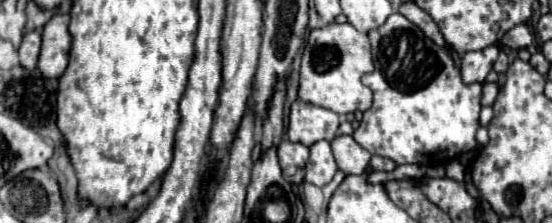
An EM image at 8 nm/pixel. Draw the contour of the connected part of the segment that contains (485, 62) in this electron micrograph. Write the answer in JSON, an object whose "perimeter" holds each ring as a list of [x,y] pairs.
{"perimeter":[[[493,43],[481,51],[471,51],[471,53],[465,53],[463,55],[463,63],[461,63],[461,77],[465,83],[473,83],[473,81],[479,81],[483,83],[487,73],[491,71],[495,59],[499,57],[499,51],[501,51],[501,45],[499,43]]]}

